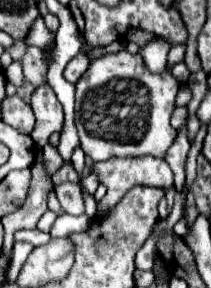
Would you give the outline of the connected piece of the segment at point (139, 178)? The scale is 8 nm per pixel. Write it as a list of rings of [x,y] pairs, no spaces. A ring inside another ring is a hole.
[[[114,157],[102,163],[94,163],[100,183],[107,187],[104,198],[98,202],[95,217],[104,217],[134,185],[148,185],[170,189],[174,185],[174,175],[164,159],[158,157]]]

